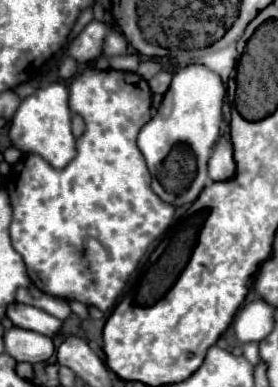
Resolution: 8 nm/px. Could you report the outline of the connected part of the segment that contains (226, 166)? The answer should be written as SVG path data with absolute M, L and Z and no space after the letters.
M219 139L209 159L209 177L213 181L227 181L233 175L235 175L233 145L227 139Z

